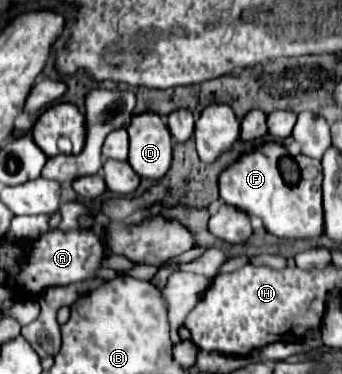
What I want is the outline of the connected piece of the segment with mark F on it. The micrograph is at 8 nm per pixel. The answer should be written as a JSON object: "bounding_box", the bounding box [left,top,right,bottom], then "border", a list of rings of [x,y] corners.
{"bounding_box":[219,144,323,240],"border":[[[263,144],[255,152],[245,154],[233,168],[225,170],[219,176],[221,200],[237,210],[243,210],[249,216],[259,216],[269,234],[281,240],[299,240],[315,238],[323,232],[323,208],[321,208],[321,184],[323,170],[321,162],[313,160],[313,170],[301,174],[297,186],[287,186],[279,172],[279,160],[287,156],[287,150],[281,144]]]}

